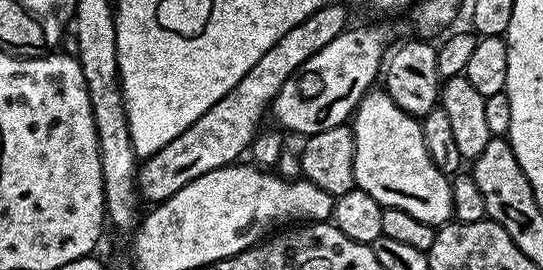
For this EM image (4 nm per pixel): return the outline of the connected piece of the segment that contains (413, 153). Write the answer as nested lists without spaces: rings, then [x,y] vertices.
[[[369,91],[357,105],[350,124],[354,135],[356,188],[369,193],[383,208],[406,211],[406,215],[414,215],[414,219],[422,219],[422,223],[433,227],[446,225],[453,220],[452,182],[449,174],[434,167],[434,159],[430,159],[430,151],[426,151],[426,143],[422,139],[422,127],[417,118],[402,111],[402,107],[398,107],[398,103],[394,103],[394,99],[390,99],[388,93]]]

